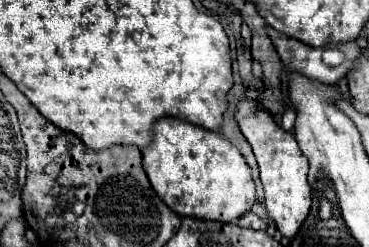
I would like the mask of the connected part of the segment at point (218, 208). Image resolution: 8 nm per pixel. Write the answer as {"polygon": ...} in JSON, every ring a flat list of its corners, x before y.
{"polygon":[[161,117,153,125,153,141,141,153,145,173,153,189,157,191,157,195,161,195,165,205,169,205,169,209,177,211,181,217,197,215,199,219,217,219,223,223,231,223,245,211,251,211,251,205,255,203,255,183,251,177,251,169,237,147,221,133,201,129,179,117]]}

